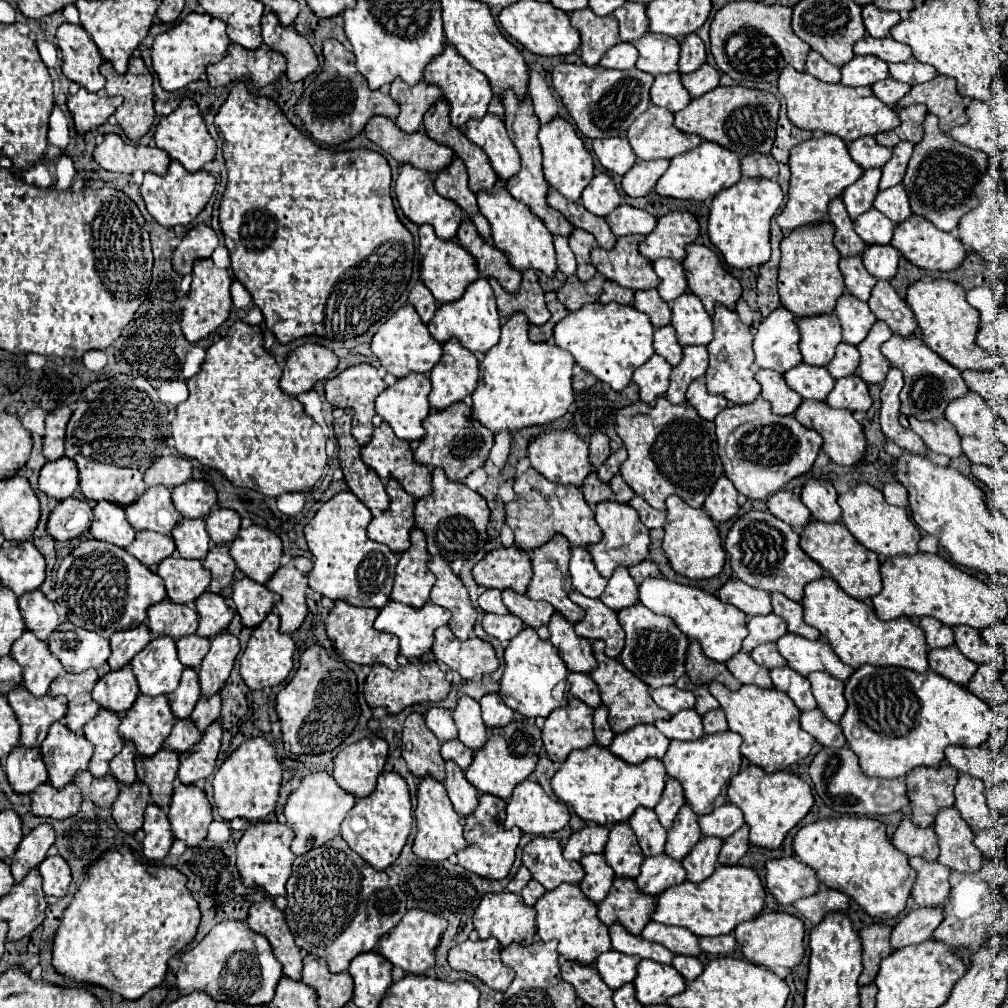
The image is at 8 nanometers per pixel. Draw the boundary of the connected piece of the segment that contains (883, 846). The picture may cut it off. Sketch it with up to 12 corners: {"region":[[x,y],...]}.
{"region":[[811,822],[793,850],[869,916],[903,912],[917,872],[885,824]]}

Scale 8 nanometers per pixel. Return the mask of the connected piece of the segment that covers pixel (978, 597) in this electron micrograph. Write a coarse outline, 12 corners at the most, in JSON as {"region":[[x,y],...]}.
{"region":[[939,554],[891,556],[881,620],[933,616],[983,630],[1007,616],[999,588]]}

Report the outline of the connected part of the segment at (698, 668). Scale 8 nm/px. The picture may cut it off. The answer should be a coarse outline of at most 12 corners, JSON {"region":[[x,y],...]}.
{"region":[[697,642],[687,648],[685,670],[693,684],[717,680],[729,690],[741,682],[725,664],[709,660]]}

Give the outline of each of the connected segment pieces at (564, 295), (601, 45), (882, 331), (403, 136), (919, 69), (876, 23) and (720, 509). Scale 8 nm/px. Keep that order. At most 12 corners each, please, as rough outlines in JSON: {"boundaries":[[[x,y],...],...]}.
{"boundaries":[[[577,276],[555,292],[567,310],[595,302],[599,294],[587,292],[587,282]],[[591,8],[571,12],[581,60],[597,66],[621,42],[617,20]],[[873,324],[857,346],[857,374],[867,384],[881,384],[891,368],[881,344],[891,338],[887,324]],[[373,116],[365,134],[397,162],[439,172],[453,150]],[[917,60],[889,64],[895,80],[911,86],[929,82],[937,70]],[[863,6],[869,36],[883,38],[901,20],[899,12]],[[721,476],[703,508],[715,522],[737,514],[739,492]]]}

